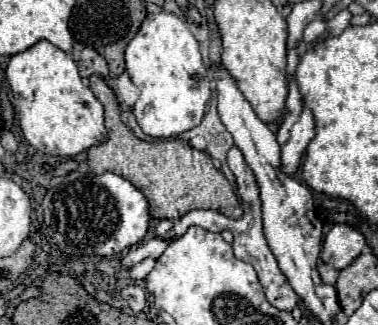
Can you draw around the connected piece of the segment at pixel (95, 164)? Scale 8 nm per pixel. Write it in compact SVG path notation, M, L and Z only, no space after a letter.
M90 77L90 89L104 105L106 111L106 127L108 141L94 145L88 149L88 167L90 173L116 173L130 181L136 189L144 193L150 203L150 215L154 219L172 219L178 221L192 209L214 209L230 219L242 217L242 207L234 193L234 187L226 181L226 177L214 167L212 157L204 151L192 149L188 141L176 137L168 141L146 143L138 139L120 119L120 105L116 101L114 91L104 83L102 77Z

